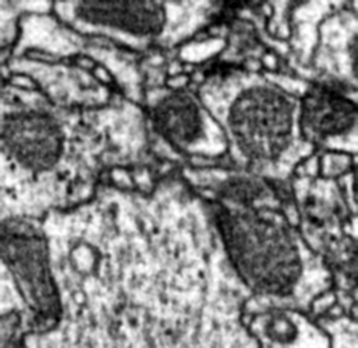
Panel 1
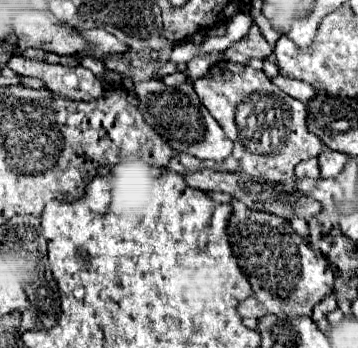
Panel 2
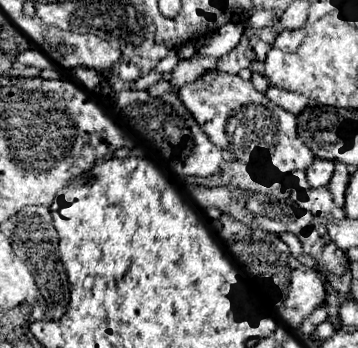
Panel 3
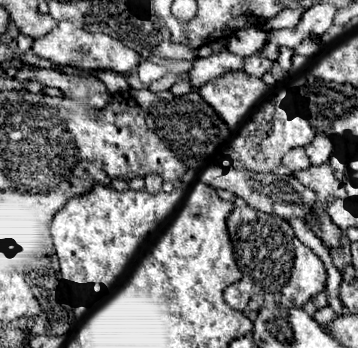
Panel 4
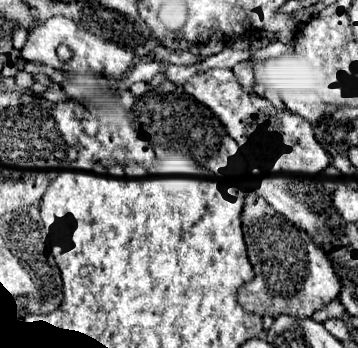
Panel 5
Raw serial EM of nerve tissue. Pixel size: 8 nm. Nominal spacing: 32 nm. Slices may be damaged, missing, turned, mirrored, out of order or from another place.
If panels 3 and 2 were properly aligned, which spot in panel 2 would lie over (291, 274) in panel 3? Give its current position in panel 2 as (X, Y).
(303, 263)

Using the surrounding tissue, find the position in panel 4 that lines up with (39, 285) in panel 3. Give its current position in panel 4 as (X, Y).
(38, 302)

